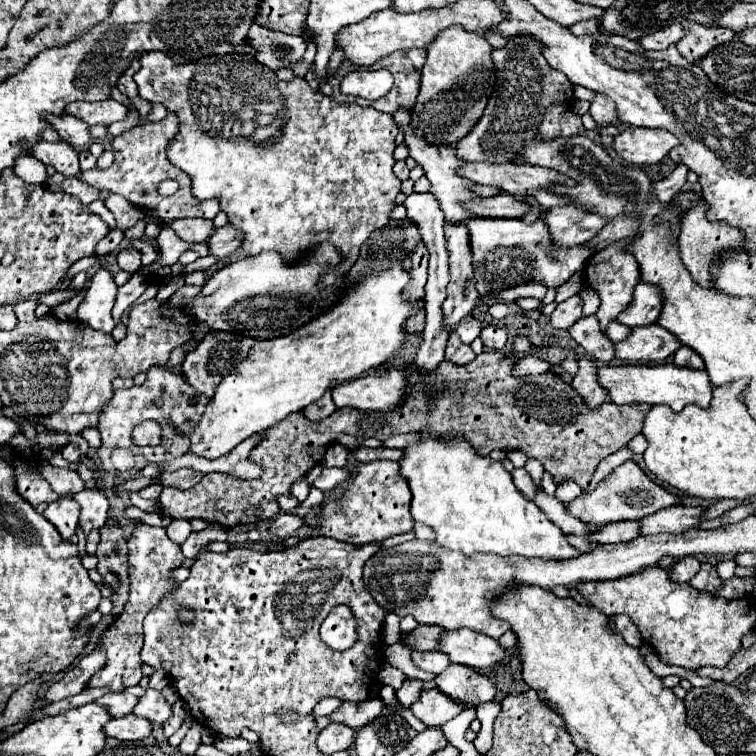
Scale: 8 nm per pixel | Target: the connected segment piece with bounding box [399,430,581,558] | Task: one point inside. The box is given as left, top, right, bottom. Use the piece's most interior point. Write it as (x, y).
(471, 502)

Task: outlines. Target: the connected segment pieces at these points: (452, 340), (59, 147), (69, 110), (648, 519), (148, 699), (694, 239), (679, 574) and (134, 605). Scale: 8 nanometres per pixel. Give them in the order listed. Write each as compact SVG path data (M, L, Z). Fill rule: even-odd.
M451 332L449 340L447 340L447 348L445 348L445 358L449 362L463 366L463 364L469 364L471 360L475 360L475 352L471 350L471 346L463 344L455 332Z
M35 142L35 144L27 144L25 150L37 158L43 164L53 166L57 172L61 172L63 176L71 178L77 176L81 172L79 168L79 160L75 154L75 148L69 146L67 142Z
M101 100L101 102L73 102L65 106L65 114L75 116L87 124L103 124L109 126L113 122L127 118L127 108L115 100Z
M669 506L663 508L651 516L645 516L639 520L639 534L649 536L649 534L659 534L659 532L673 532L681 534L687 532L689 528L697 526L701 520L703 508L691 508L691 506Z
M147 688L147 694L141 698L141 702L135 706L133 714L149 718L153 724L165 724L173 716L173 708L165 702L163 694L159 690Z
M697 200L693 202L691 208L687 208L681 214L681 224L683 230L679 234L679 246L681 246L681 260L689 268L693 280L701 286L713 286L711 274L709 274L709 262L713 260L713 254L719 250L729 250L729 248L743 248L741 244L745 242L745 236L741 236L733 226L727 222L709 222L707 220L707 206L705 202Z
M685 556L673 564L673 568L669 570L669 580L671 582L689 582L699 572L699 566L701 566L701 562L697 558Z
M139 524L131 538L129 538L129 580L131 580L131 592L129 602L125 604L123 614L103 632L103 638L99 644L107 652L107 666L101 670L101 674L95 674L93 680L89 680L89 686L107 686L111 692L121 692L129 686L139 684L141 680L141 648L143 648L143 620L145 616L161 602L161 598L169 596L177 582L171 580L171 572L183 564L183 554L179 562L179 546L171 542L165 534L165 528L155 528L147 524Z

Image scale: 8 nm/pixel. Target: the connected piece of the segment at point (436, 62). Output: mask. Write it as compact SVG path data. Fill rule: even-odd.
M449 26L441 30L427 48L427 62L421 70L421 88L411 110L413 128L427 142L455 146L465 138L477 120L483 116L487 100L493 92L495 64L491 60L491 44L463 26Z

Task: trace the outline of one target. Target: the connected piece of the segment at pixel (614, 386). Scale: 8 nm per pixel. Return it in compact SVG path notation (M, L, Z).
M629 364L629 366L601 366L597 368L597 382L607 390L613 404L667 404L675 412L683 410L687 404L697 404L701 408L709 406L711 382L705 370L685 370L675 364Z

